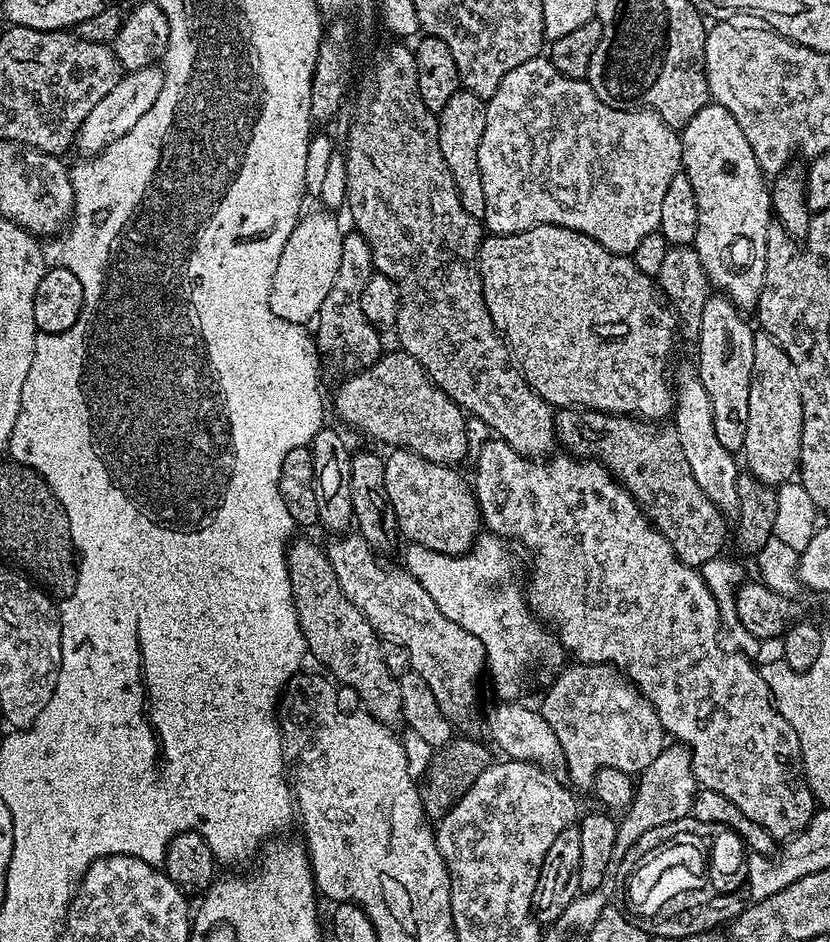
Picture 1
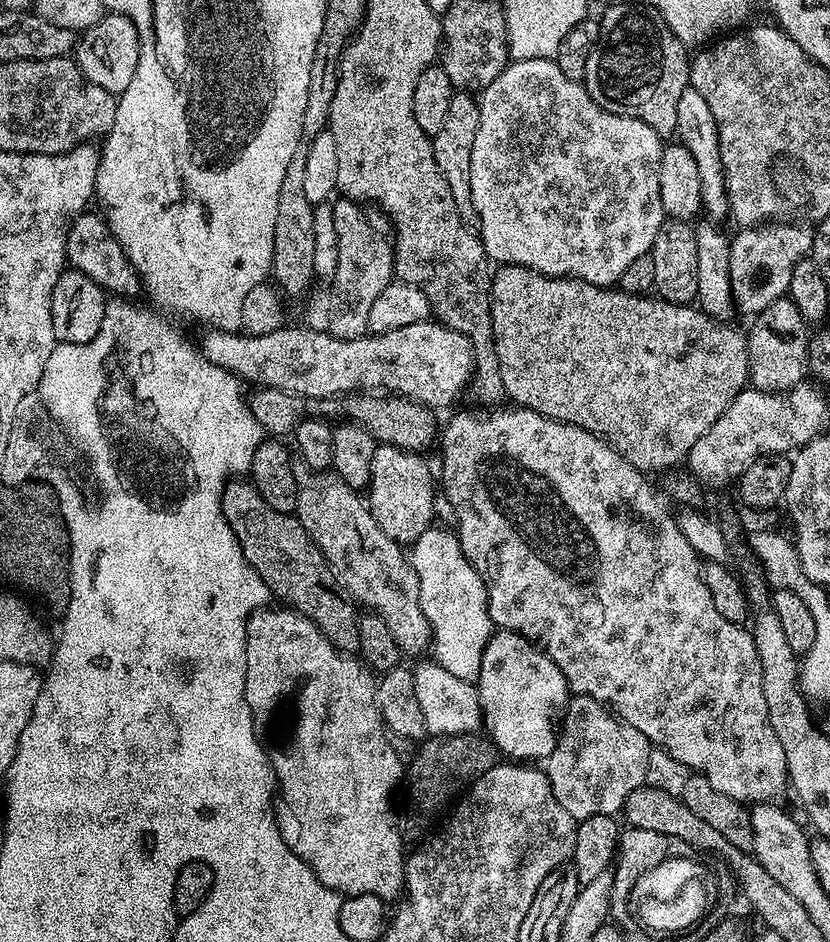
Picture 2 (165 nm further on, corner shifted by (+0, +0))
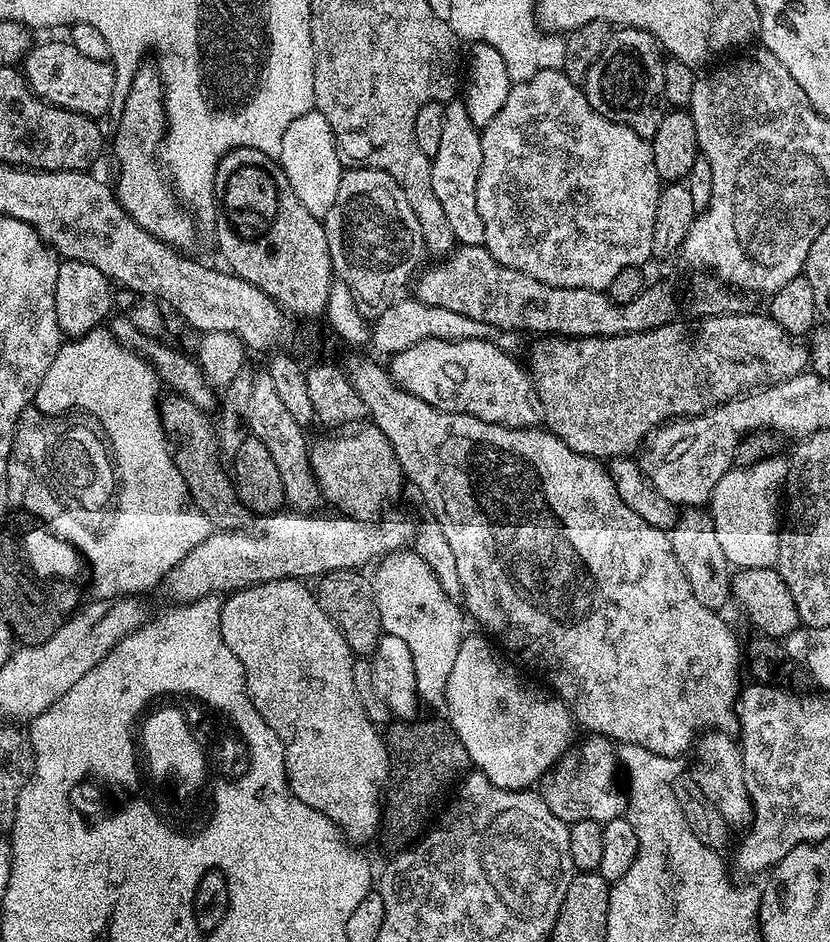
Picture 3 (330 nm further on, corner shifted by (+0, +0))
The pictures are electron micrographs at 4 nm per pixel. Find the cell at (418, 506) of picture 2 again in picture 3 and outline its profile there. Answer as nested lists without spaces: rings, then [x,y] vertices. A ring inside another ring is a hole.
[[[356,426],[351,430],[340,430],[335,434],[328,434],[332,436],[324,436],[320,441],[313,443],[310,448],[310,459],[312,462],[312,473],[314,474],[314,478],[318,482],[318,486],[320,487],[320,495],[323,497],[325,501],[328,500],[333,504],[333,509],[339,510],[343,515],[352,517],[353,520],[367,520],[369,522],[375,521],[377,517],[381,515],[380,511],[384,508],[384,503],[387,502],[391,496],[396,496],[400,492],[400,487],[405,487],[406,477],[404,475],[404,471],[400,469],[400,463],[398,462],[398,458],[394,454],[394,446],[390,446],[390,442],[386,438],[386,434],[382,434],[382,430],[378,430],[374,426],[367,426],[368,428],[364,428],[365,426]]]

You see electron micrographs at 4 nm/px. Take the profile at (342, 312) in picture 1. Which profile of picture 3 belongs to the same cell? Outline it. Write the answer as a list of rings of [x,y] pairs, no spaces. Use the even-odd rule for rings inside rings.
[[[349,167],[341,175],[338,198],[334,198],[334,206],[330,206],[330,214],[322,223],[326,230],[335,275],[346,282],[346,286],[350,286],[350,294],[354,298],[354,306],[358,306],[358,314],[366,318],[380,316],[382,310],[386,310],[386,306],[390,306],[403,293],[400,291],[407,286],[408,279],[410,284],[414,273],[421,267],[420,259],[426,256],[418,218],[410,202],[406,202],[402,186],[398,186],[398,182],[394,182],[390,174],[377,168]]]

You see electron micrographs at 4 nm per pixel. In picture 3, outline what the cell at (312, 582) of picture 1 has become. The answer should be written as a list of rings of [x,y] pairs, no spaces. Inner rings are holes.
[[[175,394],[165,395],[159,401],[158,407],[165,433],[176,432],[176,444],[174,440],[176,469],[182,474],[192,499],[196,501],[197,506],[206,514],[206,518],[217,529],[231,530],[241,527],[245,523],[246,509],[238,498],[231,475],[226,471],[225,465],[224,468],[220,465],[222,455],[209,413],[194,406],[194,402],[190,402],[185,396]]]

